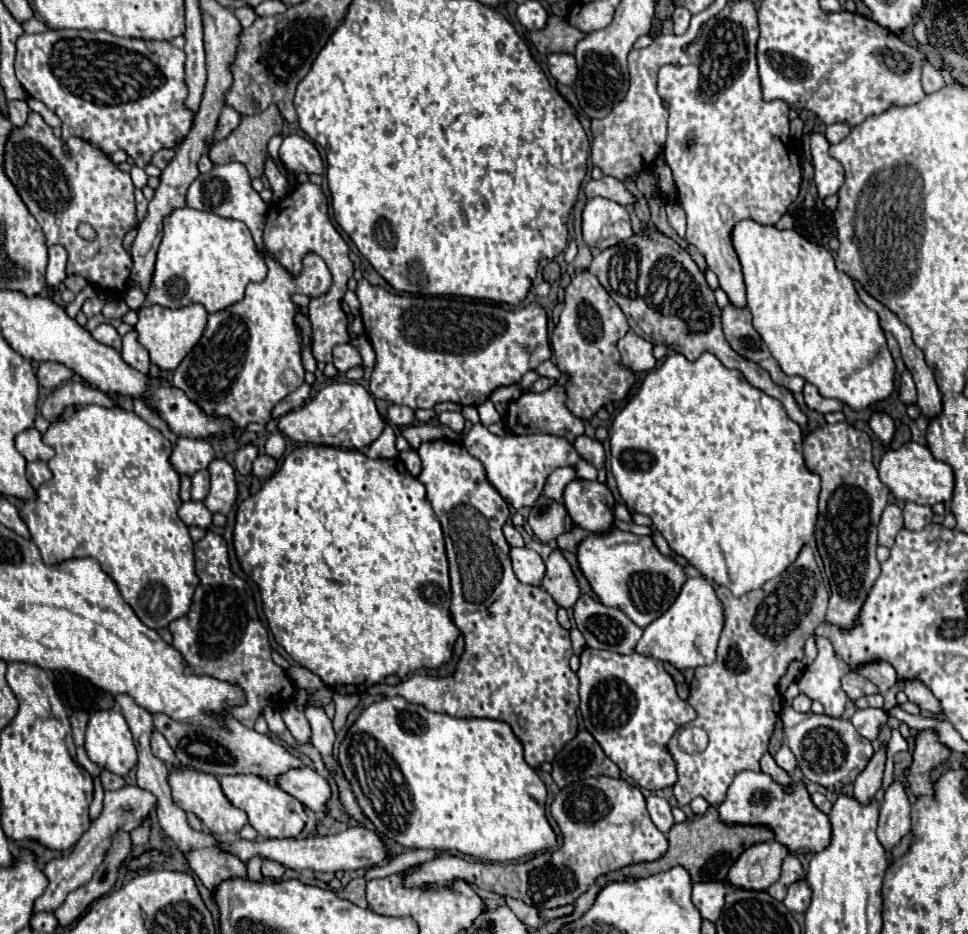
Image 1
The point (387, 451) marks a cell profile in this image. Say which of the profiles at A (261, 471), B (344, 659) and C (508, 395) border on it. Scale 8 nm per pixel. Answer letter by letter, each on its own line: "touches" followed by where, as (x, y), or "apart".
A: apart
B: touches (378, 458)
C: apart

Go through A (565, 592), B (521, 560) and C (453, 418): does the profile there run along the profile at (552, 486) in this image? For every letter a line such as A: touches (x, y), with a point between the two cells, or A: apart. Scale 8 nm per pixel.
A: apart
B: apart
C: apart

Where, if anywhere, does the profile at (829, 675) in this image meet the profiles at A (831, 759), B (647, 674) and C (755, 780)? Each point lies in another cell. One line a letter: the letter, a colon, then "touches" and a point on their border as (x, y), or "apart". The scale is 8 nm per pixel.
A: touches (834, 716)
B: apart
C: apart

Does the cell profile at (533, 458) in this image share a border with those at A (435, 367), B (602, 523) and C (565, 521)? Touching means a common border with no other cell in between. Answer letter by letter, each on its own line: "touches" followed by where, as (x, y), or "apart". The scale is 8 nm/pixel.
A: touches (469, 405)
B: touches (585, 479)
C: touches (536, 501)

